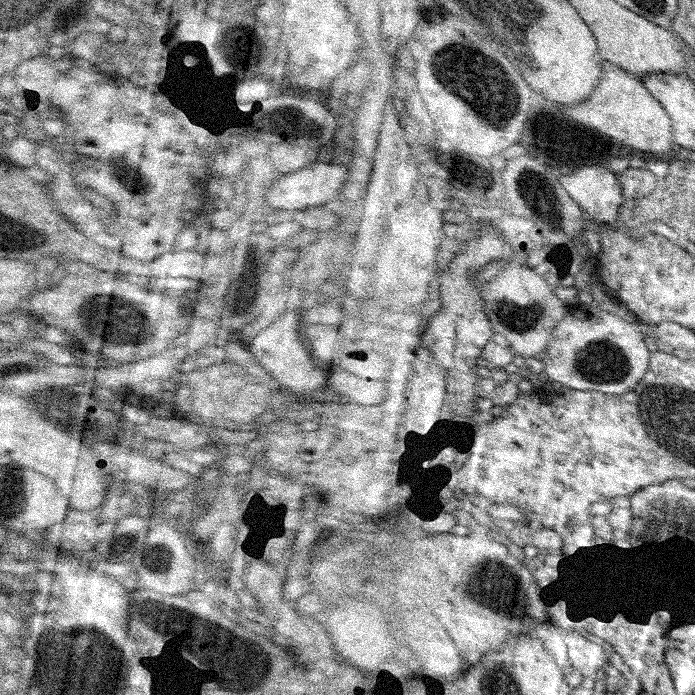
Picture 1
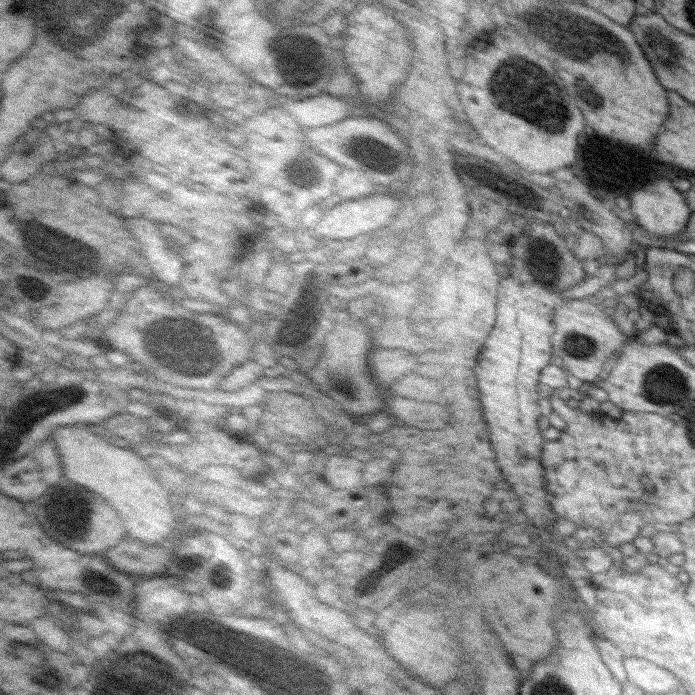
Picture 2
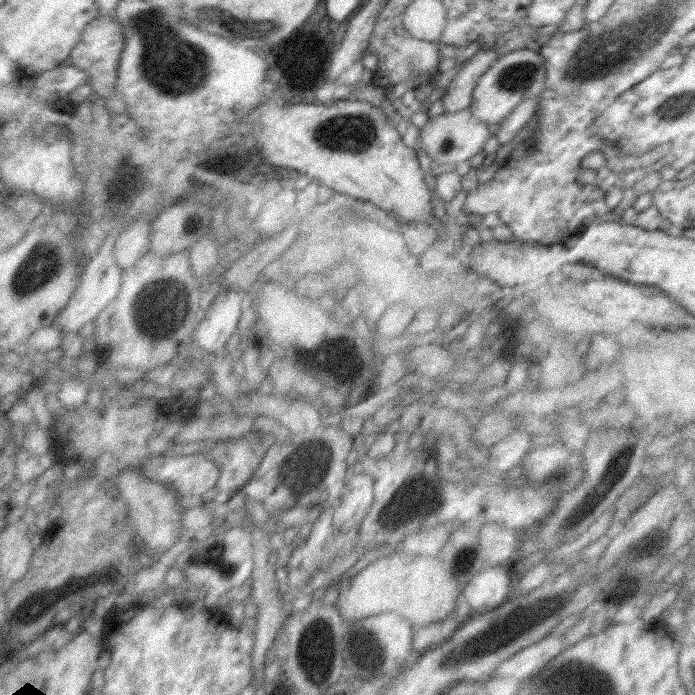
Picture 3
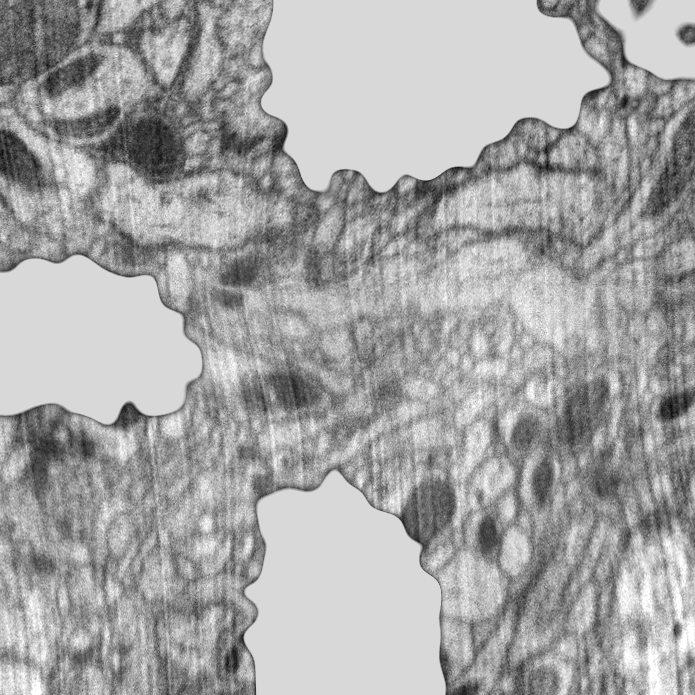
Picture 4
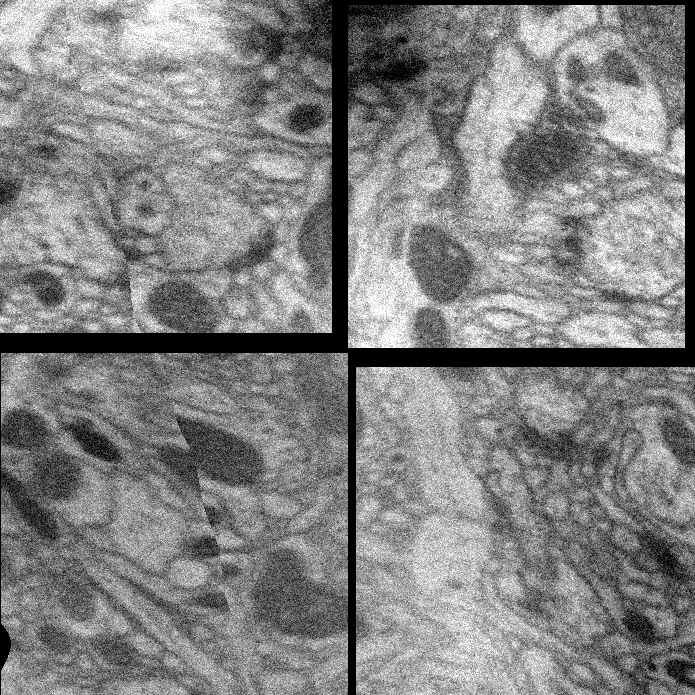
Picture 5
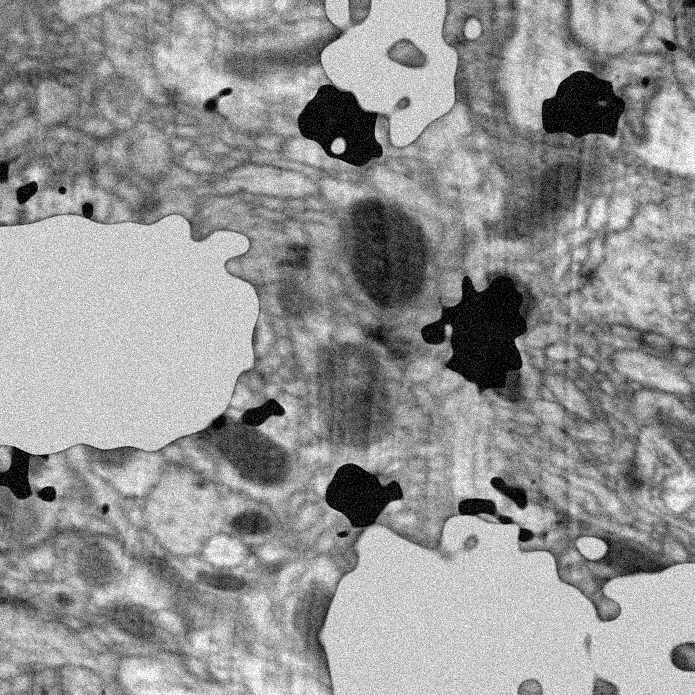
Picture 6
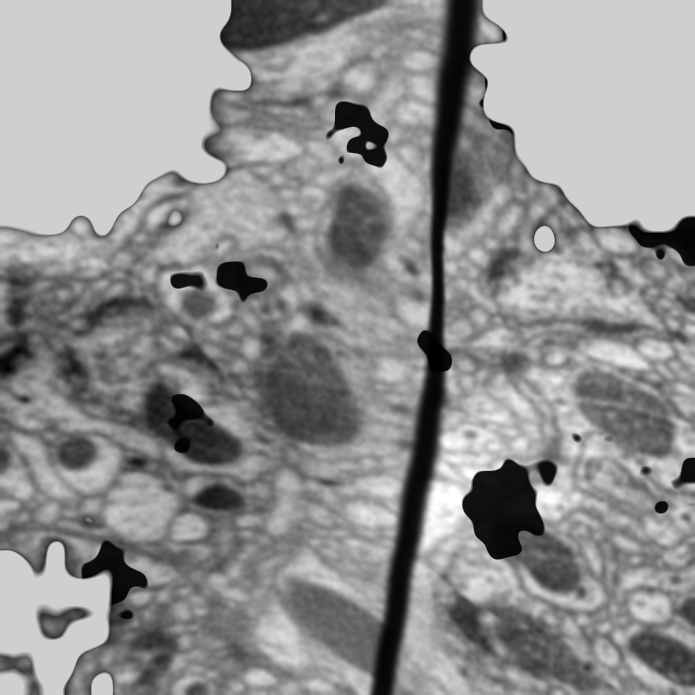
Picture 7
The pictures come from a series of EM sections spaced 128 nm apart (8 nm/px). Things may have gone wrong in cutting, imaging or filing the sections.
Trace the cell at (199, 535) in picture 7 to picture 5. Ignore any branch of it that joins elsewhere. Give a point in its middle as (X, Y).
(183, 573)

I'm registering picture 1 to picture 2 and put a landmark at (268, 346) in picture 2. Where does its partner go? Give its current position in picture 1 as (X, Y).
(209, 322)

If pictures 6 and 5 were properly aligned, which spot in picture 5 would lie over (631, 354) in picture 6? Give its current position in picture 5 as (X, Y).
(604, 322)

